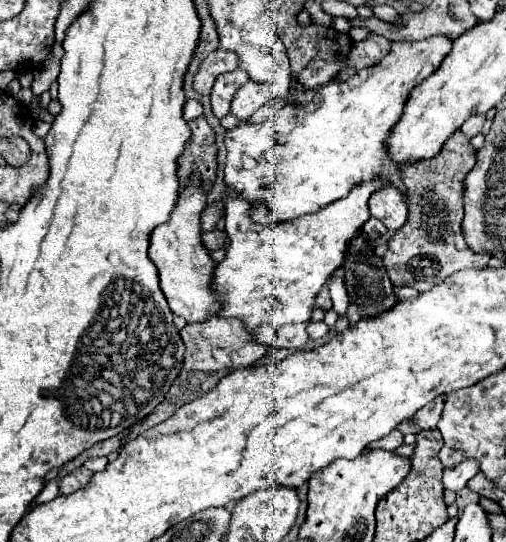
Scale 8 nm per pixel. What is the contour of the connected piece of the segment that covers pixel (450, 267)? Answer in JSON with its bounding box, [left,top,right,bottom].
[384,131,490,291]

